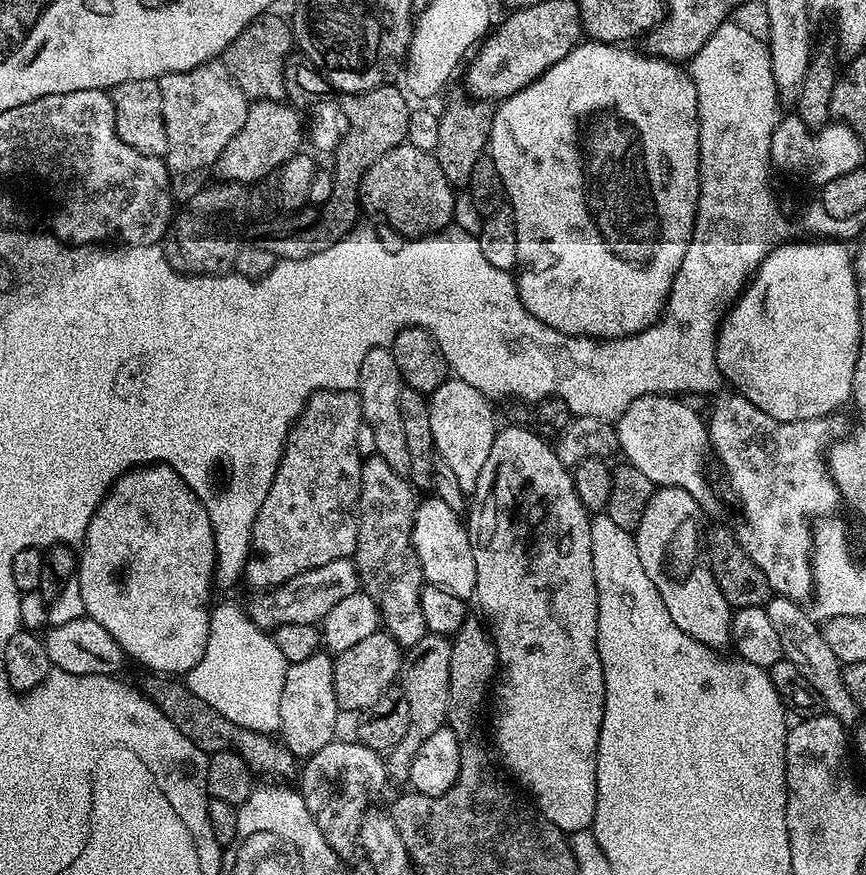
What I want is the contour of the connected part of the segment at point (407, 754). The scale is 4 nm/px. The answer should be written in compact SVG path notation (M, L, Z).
M425 634L413 648L407 649L407 651L403 653L398 677L398 687L400 691L404 693L406 706L410 706L410 726L406 726L406 738L402 738L402 742L398 742L398 746L387 753L386 767L388 769L389 781L407 781L408 775L410 774L410 762L414 760L414 754L418 750L418 746L420 746L426 738L430 738L430 734L434 734L434 730L445 727L448 719L448 683L450 682L451 649L452 641L449 637Z

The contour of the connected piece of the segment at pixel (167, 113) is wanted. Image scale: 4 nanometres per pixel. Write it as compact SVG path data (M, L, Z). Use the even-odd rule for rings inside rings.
M219 59L209 60L190 70L167 72L159 77L162 90L162 118L166 122L168 154L166 163L173 177L196 176L213 167L226 150L230 138L246 122L249 99Z

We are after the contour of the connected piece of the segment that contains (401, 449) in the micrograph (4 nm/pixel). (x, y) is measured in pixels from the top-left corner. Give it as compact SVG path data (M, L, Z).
M385 346L370 350L362 358L358 395L360 398L360 415L363 423L372 431L372 444L375 455L384 459L386 466L391 466L398 473L409 471L410 453L407 450L405 435L402 432L402 419L399 413L399 394L402 387L398 362L394 362L391 347Z

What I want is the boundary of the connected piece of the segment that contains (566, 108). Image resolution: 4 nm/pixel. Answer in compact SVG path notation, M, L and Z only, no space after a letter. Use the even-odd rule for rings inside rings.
M581 42L575 48L570 50L570 54L566 54L564 58L558 62L554 62L554 66L550 66L539 76L533 84L528 84L522 90L518 90L512 96L507 96L505 100L499 101L495 105L492 114L492 125L490 126L490 134L488 135L487 155L492 157L494 166L498 170L498 174L504 183L504 195L510 201L510 211L514 219L516 219L516 237L518 238L518 254L516 262L518 267L514 272L516 289L522 298L522 302L526 306L526 310L530 310L530 314L534 314L534 318L538 318L542 322L546 322L546 326L550 326L559 332L565 332L571 336L594 336L597 338L615 338L617 336L627 336L635 334L648 327L653 323L654 314L659 313L663 309L667 298L668 290L672 285L674 274L678 274L678 266L682 266L682 258L686 258L686 246L692 240L692 231L694 230L694 218L698 210L698 194L700 193L700 151L698 150L698 94L696 87L692 81L691 75L687 71L684 72L679 63L675 60L664 60L660 56L645 54L643 51L631 52L631 47L621 46L618 44L601 44L599 42Z

